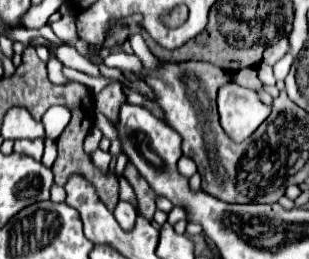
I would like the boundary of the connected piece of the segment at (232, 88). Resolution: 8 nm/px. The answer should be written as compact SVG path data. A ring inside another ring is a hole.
M234 81L218 91L218 111L222 129L236 143L248 139L268 117L268 107L258 99L258 95Z

